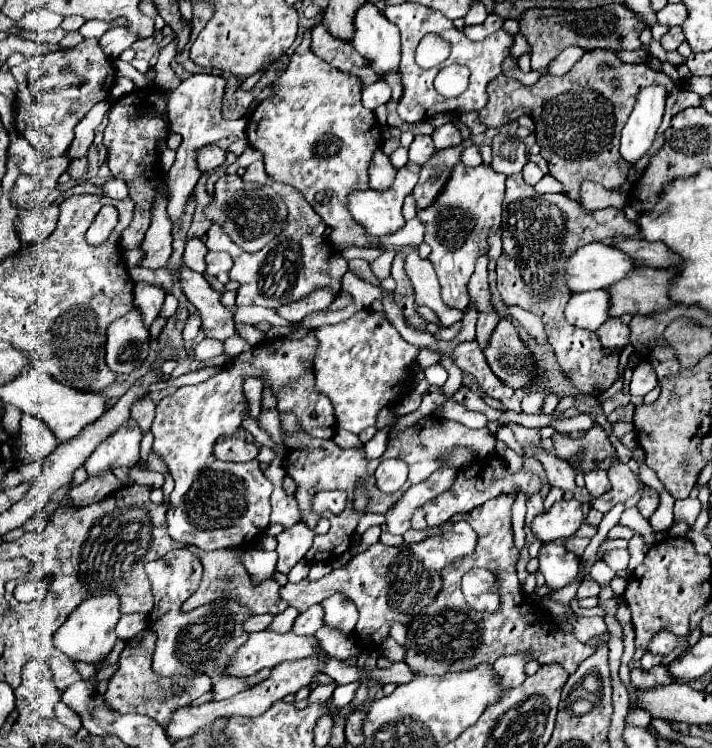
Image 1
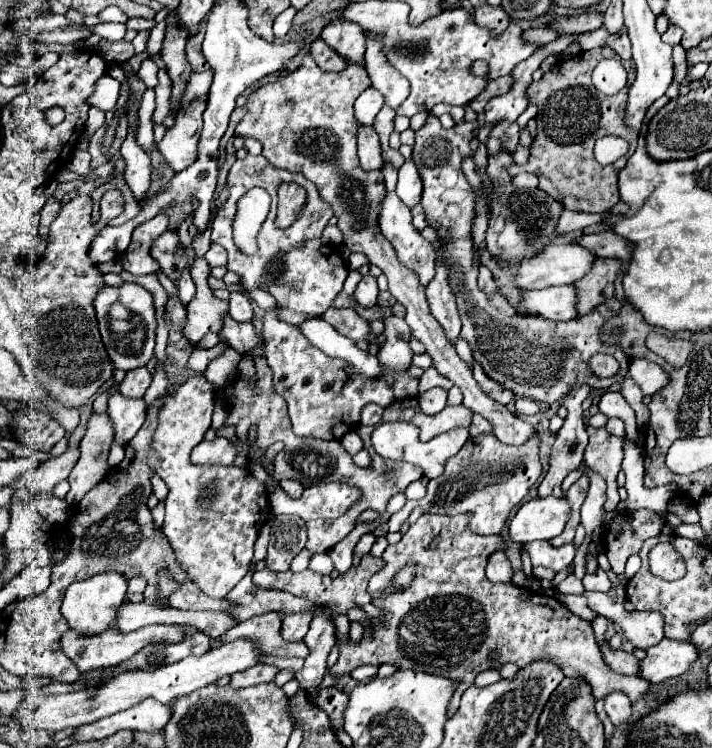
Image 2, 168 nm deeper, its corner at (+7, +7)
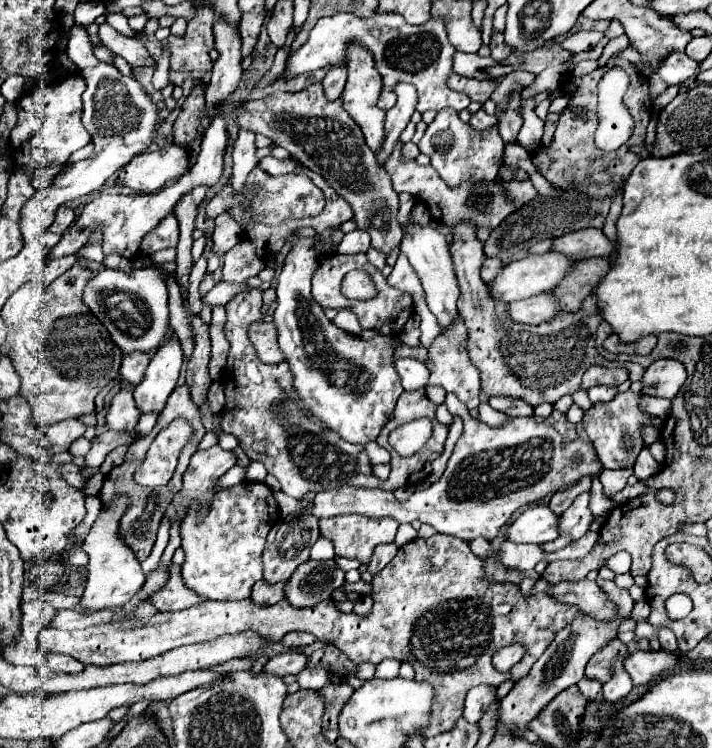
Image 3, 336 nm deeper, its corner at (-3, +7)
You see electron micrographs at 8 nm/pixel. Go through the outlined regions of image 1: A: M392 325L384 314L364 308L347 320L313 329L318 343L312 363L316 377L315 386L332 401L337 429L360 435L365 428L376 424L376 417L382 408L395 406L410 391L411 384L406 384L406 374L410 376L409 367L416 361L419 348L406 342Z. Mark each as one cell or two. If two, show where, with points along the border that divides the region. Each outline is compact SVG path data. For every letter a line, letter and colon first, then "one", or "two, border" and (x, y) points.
A: one

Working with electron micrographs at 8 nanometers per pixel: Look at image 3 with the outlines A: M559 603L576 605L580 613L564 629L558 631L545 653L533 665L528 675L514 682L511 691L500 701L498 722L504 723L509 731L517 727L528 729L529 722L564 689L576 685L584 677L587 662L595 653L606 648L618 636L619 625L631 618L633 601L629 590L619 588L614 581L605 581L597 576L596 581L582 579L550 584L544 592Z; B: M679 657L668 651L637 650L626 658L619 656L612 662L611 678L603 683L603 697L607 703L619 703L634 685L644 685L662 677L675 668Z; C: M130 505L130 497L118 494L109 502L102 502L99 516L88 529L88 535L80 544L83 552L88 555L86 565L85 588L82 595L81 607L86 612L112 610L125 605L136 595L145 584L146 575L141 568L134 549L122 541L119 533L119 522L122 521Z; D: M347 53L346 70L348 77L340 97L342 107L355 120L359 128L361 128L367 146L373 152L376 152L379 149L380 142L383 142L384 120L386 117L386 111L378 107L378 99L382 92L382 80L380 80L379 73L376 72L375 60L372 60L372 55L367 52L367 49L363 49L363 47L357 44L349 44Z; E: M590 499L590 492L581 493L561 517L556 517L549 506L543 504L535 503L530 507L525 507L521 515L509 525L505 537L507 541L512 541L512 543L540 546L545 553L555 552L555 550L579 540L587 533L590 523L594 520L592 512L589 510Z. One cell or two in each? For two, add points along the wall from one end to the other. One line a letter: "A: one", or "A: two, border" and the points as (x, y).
A: two, border (596, 581), (614, 605), (615, 615), (610, 620), (600, 620), (590, 613), (580, 612)
B: two, border (624, 658), (623, 667), (634, 684)
C: one
D: one
E: two, border (559, 517), (557, 519), (557, 535), (540, 546)

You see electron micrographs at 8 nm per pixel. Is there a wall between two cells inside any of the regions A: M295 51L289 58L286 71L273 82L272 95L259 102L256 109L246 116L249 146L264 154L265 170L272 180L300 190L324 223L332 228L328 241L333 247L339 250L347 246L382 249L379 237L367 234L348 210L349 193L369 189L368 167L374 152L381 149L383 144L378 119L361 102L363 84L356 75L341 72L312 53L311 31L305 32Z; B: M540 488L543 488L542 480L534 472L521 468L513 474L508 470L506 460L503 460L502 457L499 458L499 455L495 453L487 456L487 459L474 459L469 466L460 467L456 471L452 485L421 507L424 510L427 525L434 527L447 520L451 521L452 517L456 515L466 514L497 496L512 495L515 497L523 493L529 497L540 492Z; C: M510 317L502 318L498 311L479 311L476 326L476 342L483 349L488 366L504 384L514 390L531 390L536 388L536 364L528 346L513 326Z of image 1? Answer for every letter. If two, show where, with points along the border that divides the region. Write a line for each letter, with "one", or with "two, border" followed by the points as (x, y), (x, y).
A: one
B: one
C: two, border (501, 317), (488, 336), (487, 344), (482, 348)

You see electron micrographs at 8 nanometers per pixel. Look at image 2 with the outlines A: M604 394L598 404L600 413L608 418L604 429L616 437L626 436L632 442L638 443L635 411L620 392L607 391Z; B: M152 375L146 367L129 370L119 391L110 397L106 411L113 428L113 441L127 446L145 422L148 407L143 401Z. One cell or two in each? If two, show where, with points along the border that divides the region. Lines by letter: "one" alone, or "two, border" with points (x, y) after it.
A: two, border (607, 417), (617, 416), (620, 418), (624, 423), (625, 435)
B: two, border (117, 392), (130, 399), (142, 398)

